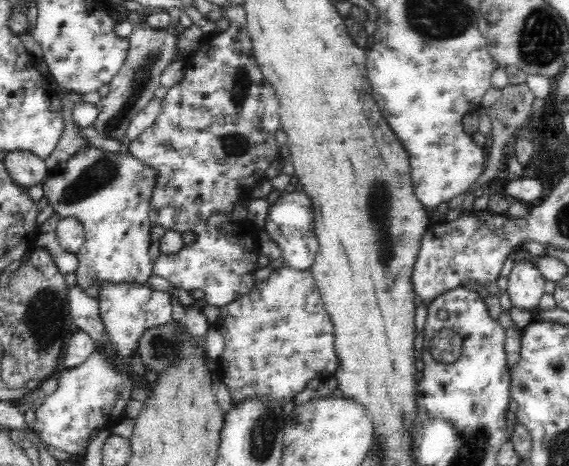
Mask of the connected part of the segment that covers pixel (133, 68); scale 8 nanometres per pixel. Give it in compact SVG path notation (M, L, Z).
M149 27L137 29L128 38L130 46L127 59L117 72L117 75L108 83L109 92L94 104L97 108L97 119L94 121L95 129L99 135L107 139L126 142L125 131L131 119L153 99L155 89L160 85L163 69L178 58L176 51L177 34L173 28L155 30Z

